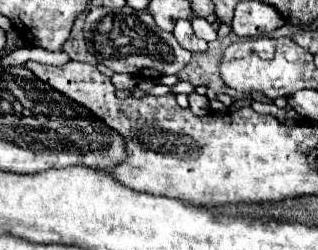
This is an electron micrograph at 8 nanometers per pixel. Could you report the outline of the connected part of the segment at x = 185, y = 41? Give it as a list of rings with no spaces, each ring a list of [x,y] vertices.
[[[178,20],[176,28],[174,28],[174,36],[190,52],[206,52],[208,50],[208,42],[196,38],[196,34],[192,32],[190,20]]]

